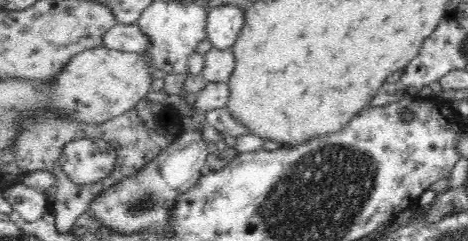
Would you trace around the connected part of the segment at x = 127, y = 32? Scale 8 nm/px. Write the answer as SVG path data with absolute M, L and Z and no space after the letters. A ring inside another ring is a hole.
M138 23L116 24L102 36L102 46L142 55L142 52L148 52L152 48L152 43L150 43L150 37L142 33Z

